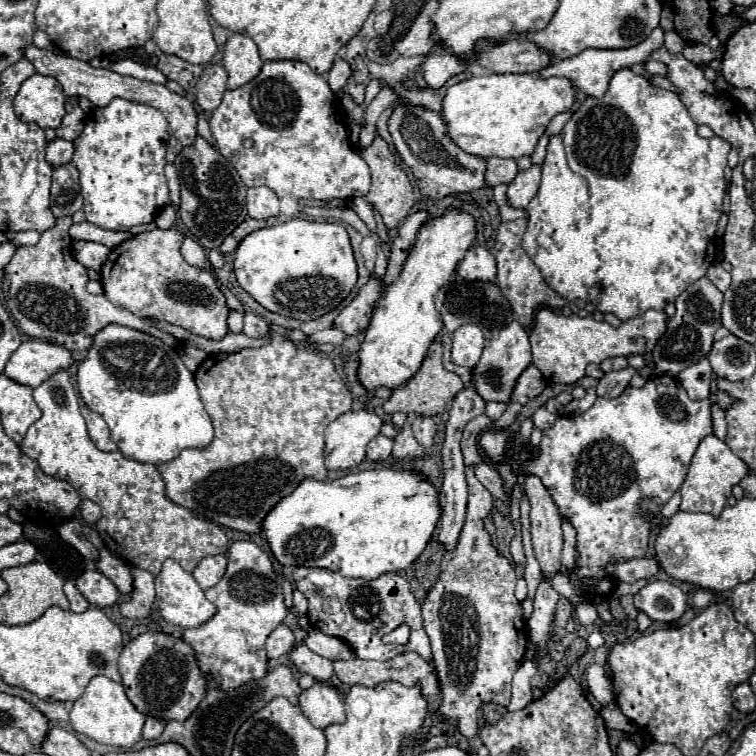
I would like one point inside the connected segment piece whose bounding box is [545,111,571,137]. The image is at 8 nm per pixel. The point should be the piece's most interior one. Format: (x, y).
(558, 122)

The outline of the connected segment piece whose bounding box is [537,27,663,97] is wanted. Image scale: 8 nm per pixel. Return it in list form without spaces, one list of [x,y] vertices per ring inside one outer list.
[[[657,27],[657,29],[655,29],[641,45],[637,45],[637,47],[629,47],[629,49],[585,49],[583,53],[579,53],[579,55],[575,55],[575,57],[571,57],[571,59],[553,61],[553,63],[547,65],[545,69],[541,69],[537,75],[543,77],[543,79],[553,77],[553,75],[557,75],[557,77],[567,77],[577,91],[583,91],[583,93],[589,95],[589,97],[601,97],[601,95],[605,95],[607,85],[609,85],[609,81],[611,81],[611,77],[613,77],[615,71],[625,69],[625,67],[631,67],[631,65],[635,65],[635,63],[645,63],[645,59],[647,59],[657,47],[661,47],[661,45],[663,45],[663,29]]]

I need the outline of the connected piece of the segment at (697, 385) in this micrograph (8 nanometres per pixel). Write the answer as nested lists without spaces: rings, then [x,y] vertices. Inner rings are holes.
[[[701,359],[699,363],[687,367],[685,371],[681,371],[677,375],[679,383],[683,385],[683,389],[689,393],[689,399],[693,401],[701,401],[709,397],[709,383],[711,383],[711,365],[707,359]]]

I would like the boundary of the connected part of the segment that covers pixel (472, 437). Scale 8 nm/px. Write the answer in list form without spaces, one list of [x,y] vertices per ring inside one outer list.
[[[509,403],[497,421],[487,415],[479,415],[463,429],[461,451],[469,483],[467,519],[453,557],[443,565],[437,583],[421,605],[442,693],[441,713],[457,719],[459,731],[465,737],[473,737],[477,733],[477,715],[483,703],[509,703],[511,679],[527,649],[523,611],[515,597],[517,571],[513,561],[493,547],[491,535],[485,531],[483,519],[491,513],[493,499],[473,473],[475,465],[483,461],[477,445],[479,435],[489,429],[507,429],[519,411],[519,403]]]

